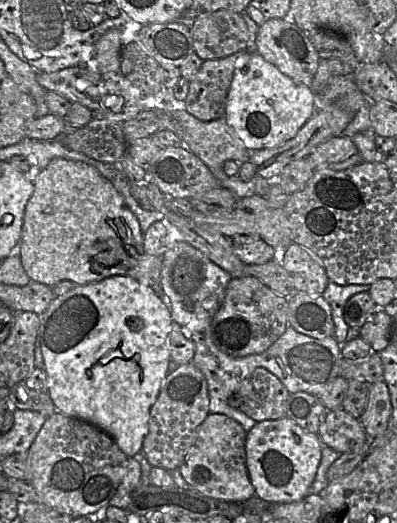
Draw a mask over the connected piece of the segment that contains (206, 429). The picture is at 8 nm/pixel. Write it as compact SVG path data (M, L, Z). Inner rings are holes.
M209 413L198 427L192 445L178 467L185 482L201 494L214 499L230 503L254 501L255 489L246 467L246 434L235 420L223 414Z

